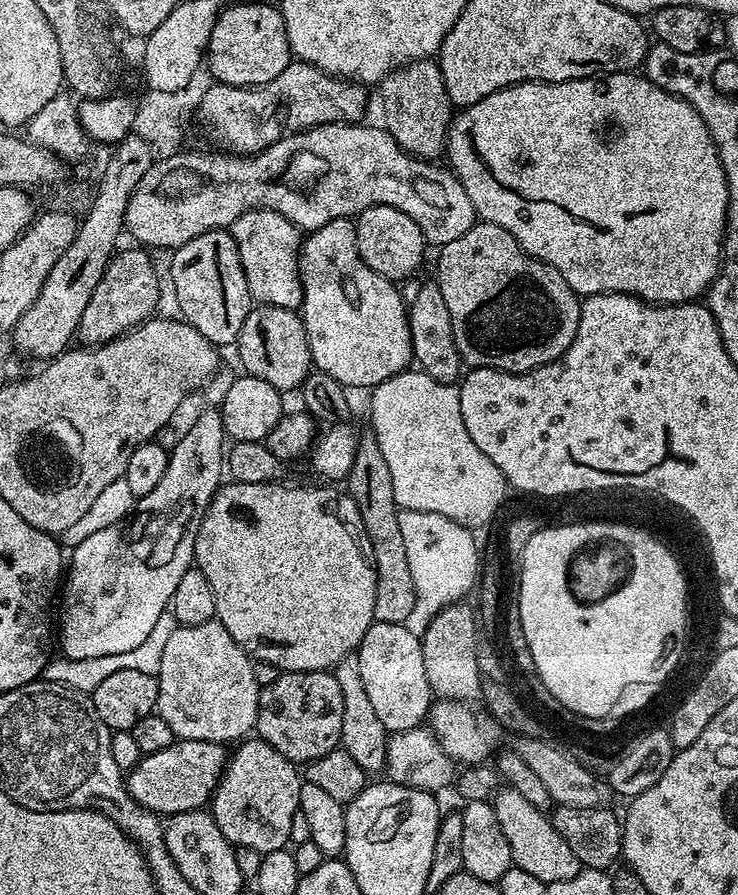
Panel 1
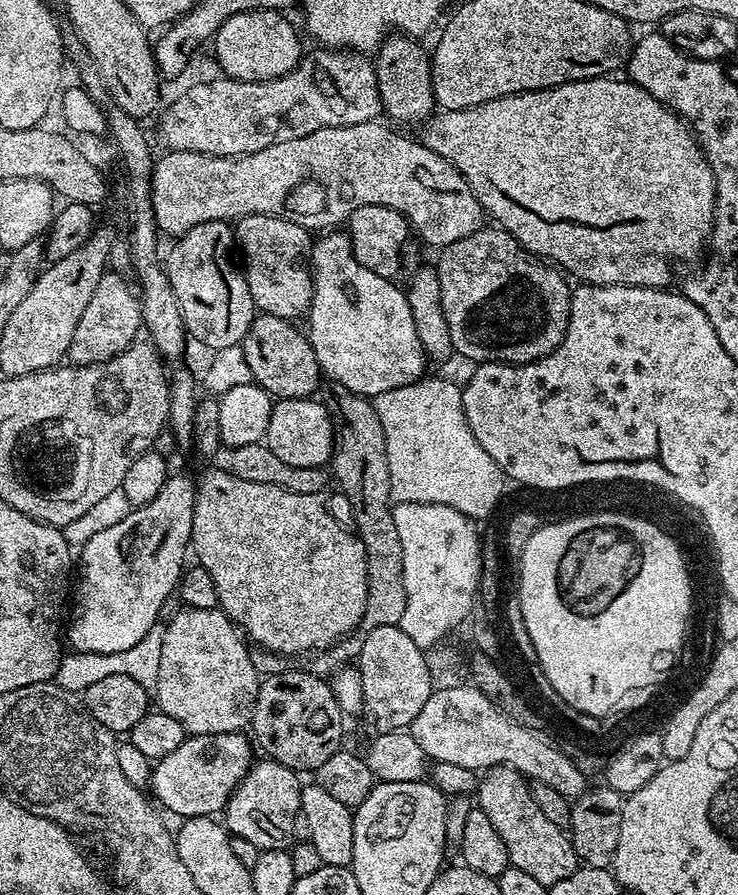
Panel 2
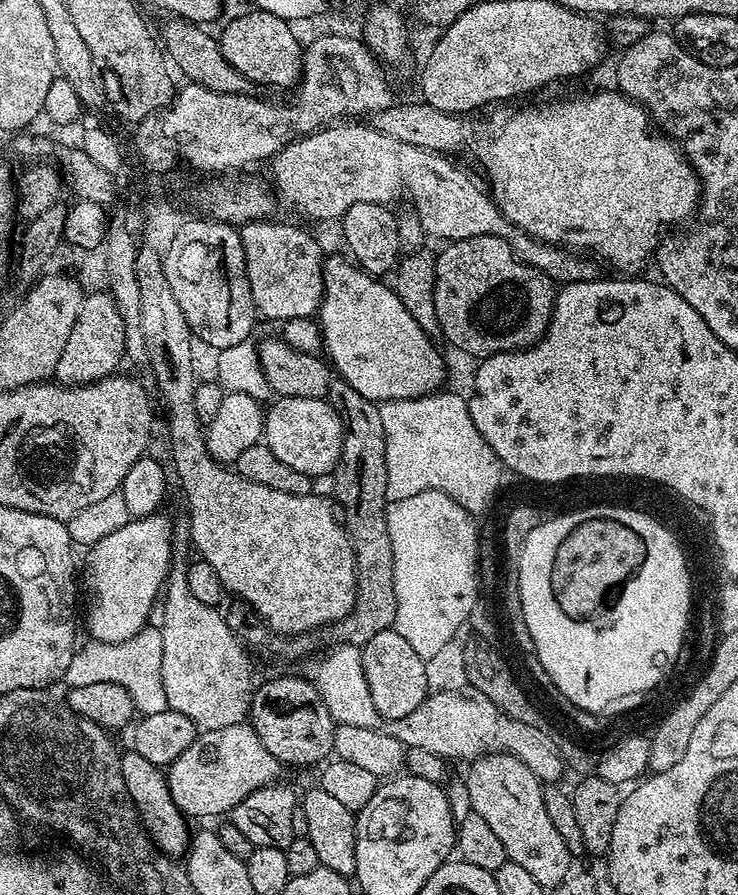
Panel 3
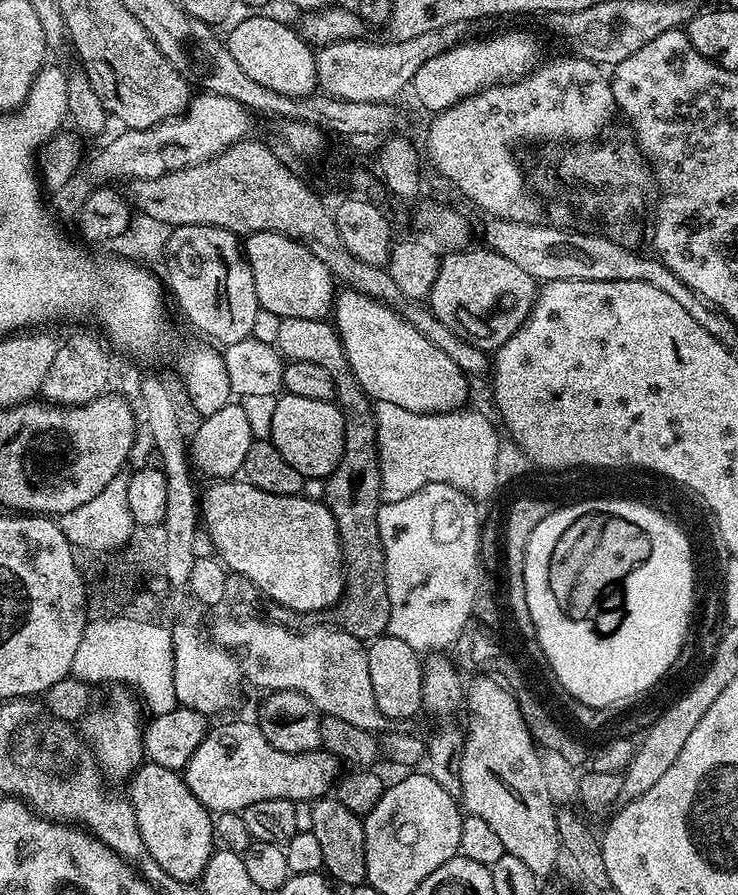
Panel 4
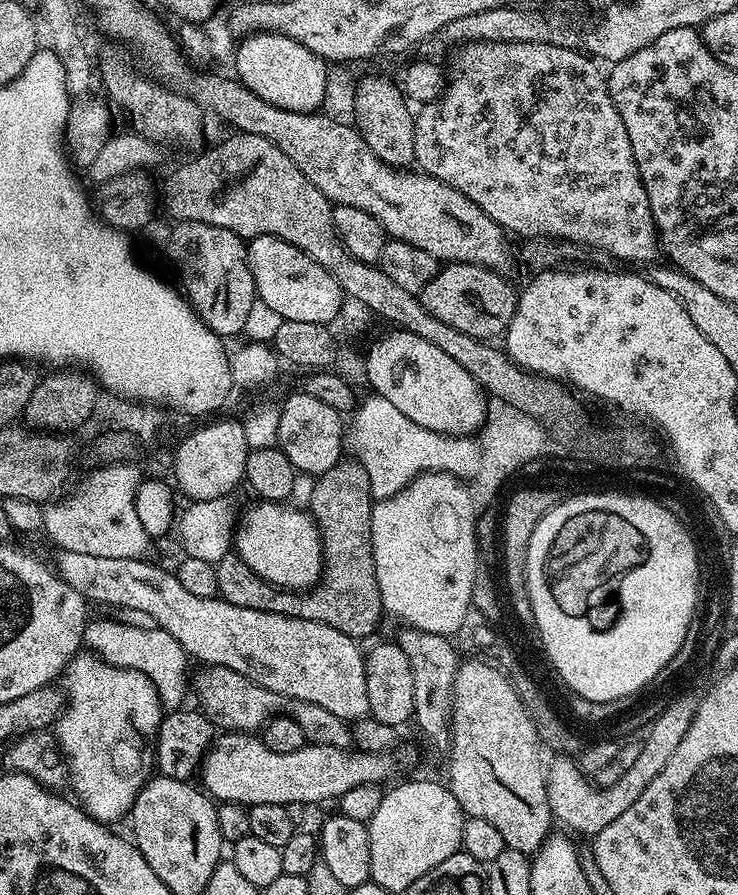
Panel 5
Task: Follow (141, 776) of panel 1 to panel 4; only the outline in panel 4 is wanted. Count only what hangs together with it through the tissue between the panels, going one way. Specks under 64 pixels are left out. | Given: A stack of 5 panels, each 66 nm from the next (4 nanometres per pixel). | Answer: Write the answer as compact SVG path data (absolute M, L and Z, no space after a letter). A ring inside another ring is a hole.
M232 720L229 724L209 727L208 733L202 738L198 750L188 759L188 765L182 773L190 794L198 800L209 813L238 812L243 813L246 806L254 806L254 802L267 800L319 800L329 795L342 772L341 761L327 750L290 754L286 750L274 750L270 742L262 734L259 724L248 720Z

